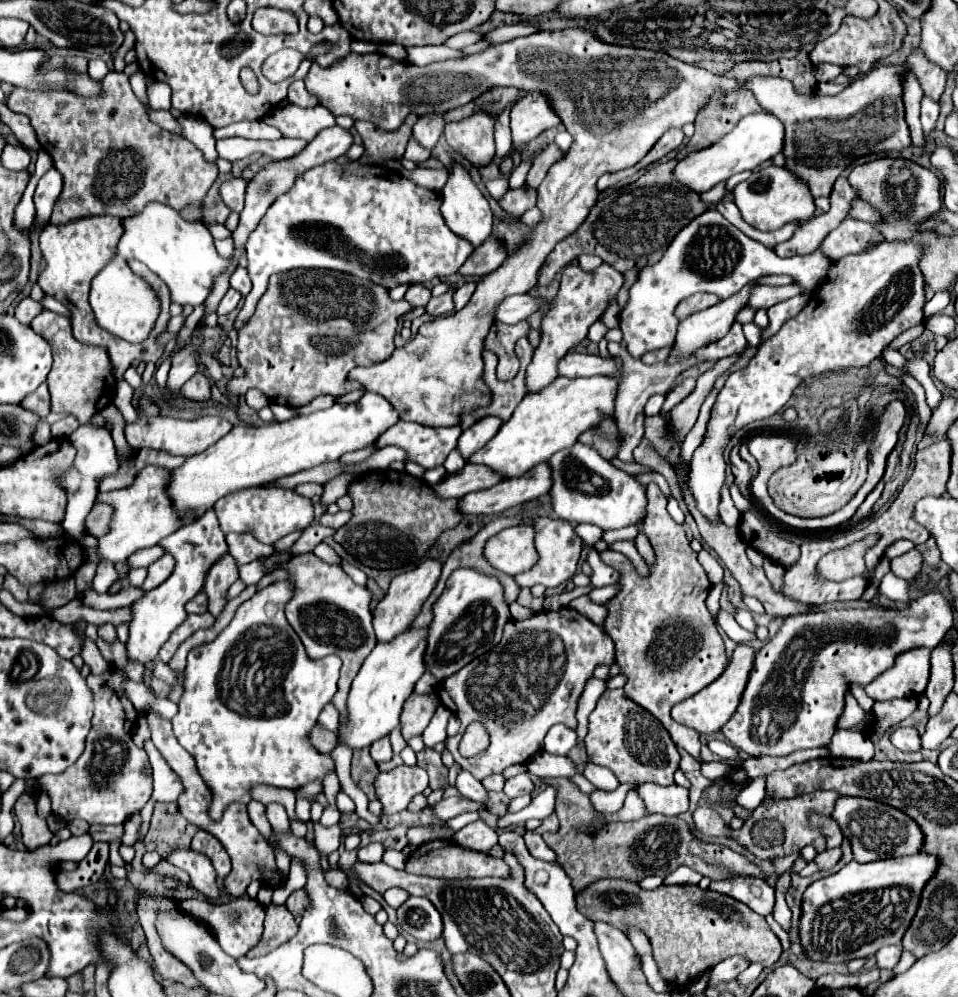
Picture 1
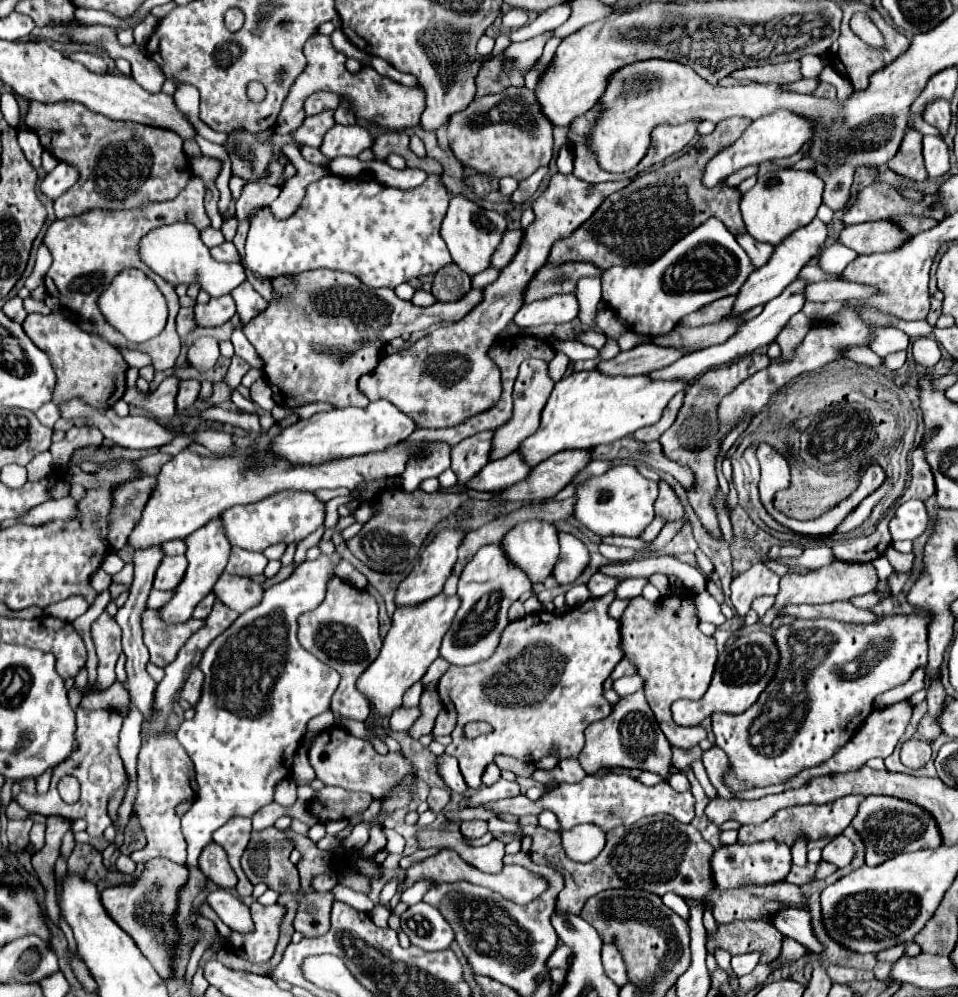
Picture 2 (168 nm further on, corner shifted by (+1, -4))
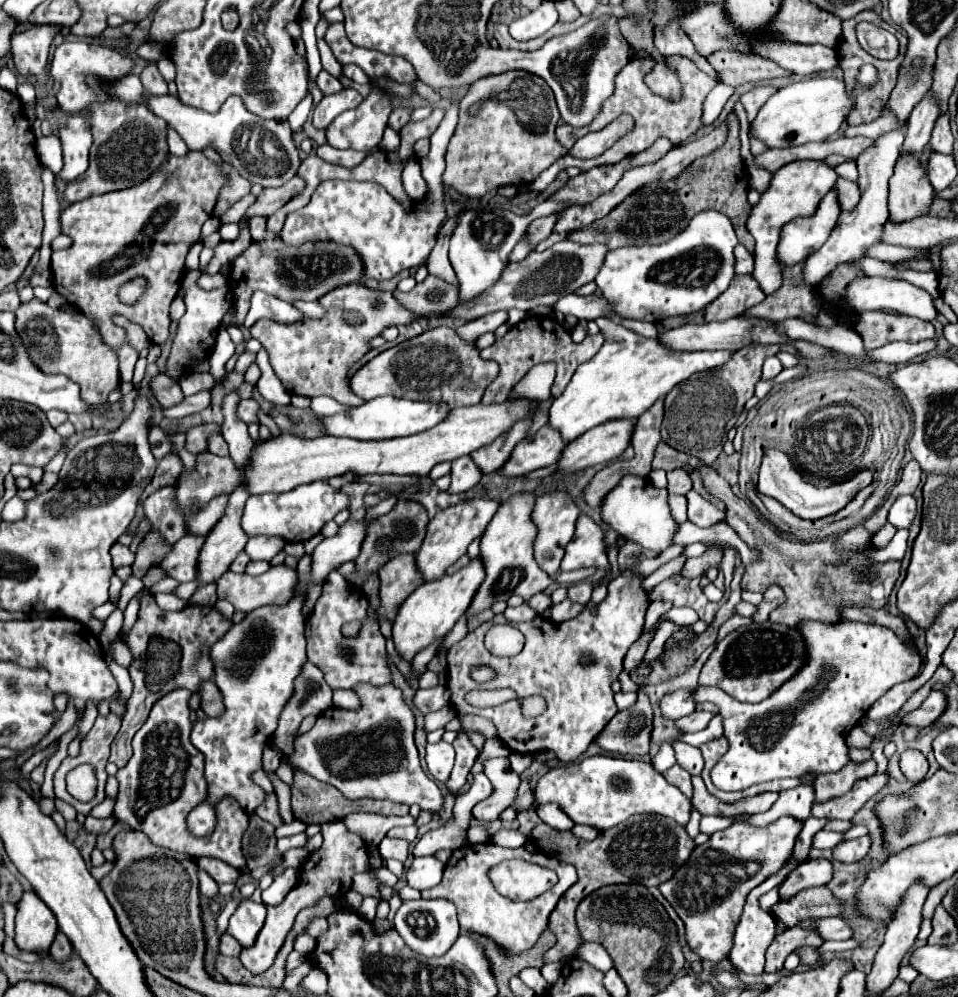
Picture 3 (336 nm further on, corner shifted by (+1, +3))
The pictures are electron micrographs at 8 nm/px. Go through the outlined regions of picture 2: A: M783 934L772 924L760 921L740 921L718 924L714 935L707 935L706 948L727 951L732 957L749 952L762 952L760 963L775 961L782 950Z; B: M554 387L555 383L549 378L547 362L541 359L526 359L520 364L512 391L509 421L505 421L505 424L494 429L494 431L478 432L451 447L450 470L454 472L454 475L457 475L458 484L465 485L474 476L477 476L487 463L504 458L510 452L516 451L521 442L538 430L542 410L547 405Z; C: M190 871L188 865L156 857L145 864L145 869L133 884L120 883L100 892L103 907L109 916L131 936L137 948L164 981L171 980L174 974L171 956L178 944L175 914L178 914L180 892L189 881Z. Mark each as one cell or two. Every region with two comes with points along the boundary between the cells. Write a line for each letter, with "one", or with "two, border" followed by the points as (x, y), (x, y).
A: one
B: two, border (493, 431), (489, 439), (491, 445), (488, 452), (489, 461)
C: one

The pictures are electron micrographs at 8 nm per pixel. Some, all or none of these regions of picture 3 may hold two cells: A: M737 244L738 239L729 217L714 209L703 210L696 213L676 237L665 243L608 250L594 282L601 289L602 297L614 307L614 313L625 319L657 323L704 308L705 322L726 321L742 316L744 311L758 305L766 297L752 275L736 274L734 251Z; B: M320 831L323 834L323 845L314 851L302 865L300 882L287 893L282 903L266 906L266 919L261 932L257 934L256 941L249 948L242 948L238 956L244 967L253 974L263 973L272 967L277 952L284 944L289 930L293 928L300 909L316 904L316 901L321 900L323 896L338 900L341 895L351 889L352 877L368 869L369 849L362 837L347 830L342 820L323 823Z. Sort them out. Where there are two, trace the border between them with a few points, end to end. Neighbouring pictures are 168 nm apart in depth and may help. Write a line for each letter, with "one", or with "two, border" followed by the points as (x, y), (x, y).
A: two, border (736, 274), (730, 280), (728, 286), (704, 308)
B: one

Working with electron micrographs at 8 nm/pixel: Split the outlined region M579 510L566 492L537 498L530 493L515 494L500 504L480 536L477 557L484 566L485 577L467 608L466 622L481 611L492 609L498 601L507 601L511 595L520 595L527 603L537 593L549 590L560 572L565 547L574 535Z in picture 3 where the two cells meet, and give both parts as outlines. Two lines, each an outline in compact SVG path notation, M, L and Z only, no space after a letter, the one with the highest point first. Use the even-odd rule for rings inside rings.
M551 492L542 494L534 502L531 521L537 529L533 542L533 553L537 566L550 577L556 577L560 572L560 563L565 554L565 547L572 540L580 509L566 492Z
M530 493L515 494L500 504L487 528L480 536L478 558L484 566L485 577L467 608L466 622L477 617L481 611L492 609L498 601L507 601L511 595L521 596L525 603L540 592L546 592L554 584L553 577L537 566L533 542L537 529L531 521L536 497Z

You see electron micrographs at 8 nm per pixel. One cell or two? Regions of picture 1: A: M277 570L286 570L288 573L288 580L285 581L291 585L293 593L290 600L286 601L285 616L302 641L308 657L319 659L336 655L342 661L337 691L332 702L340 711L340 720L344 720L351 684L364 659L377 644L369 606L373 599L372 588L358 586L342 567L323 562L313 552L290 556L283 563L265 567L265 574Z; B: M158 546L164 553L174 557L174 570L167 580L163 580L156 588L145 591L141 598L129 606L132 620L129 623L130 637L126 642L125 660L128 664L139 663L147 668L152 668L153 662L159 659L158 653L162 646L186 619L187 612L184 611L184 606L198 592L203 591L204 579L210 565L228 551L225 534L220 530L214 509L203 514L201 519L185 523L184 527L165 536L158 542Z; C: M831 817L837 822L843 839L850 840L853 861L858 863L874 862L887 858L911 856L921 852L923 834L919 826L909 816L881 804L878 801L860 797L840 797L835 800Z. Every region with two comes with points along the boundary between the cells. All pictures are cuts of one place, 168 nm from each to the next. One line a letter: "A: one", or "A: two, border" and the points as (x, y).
A: one
B: one
C: one

